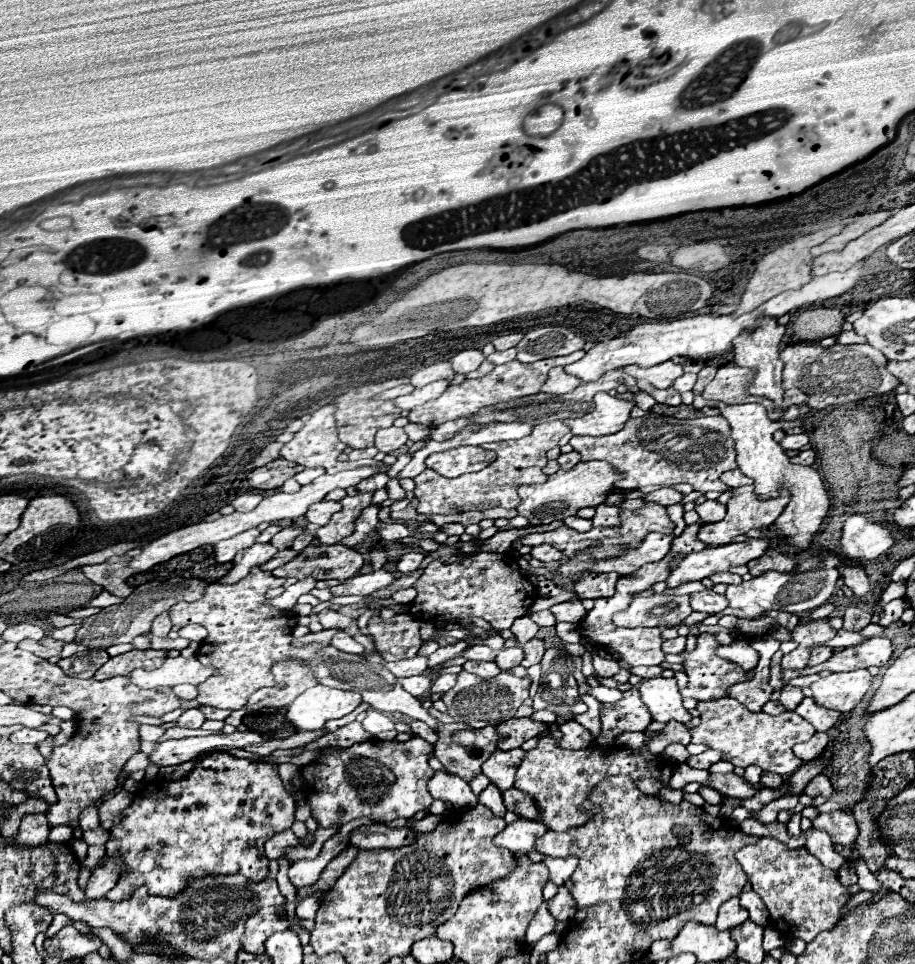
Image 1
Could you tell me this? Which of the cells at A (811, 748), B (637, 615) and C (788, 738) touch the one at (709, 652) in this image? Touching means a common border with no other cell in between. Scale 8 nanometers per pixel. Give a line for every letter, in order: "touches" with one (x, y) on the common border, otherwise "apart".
A: apart
B: apart
C: touches (713, 699)

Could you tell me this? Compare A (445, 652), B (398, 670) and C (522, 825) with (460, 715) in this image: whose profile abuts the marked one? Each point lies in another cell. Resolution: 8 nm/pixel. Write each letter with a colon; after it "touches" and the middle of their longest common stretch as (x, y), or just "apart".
A: apart
B: apart
C: apart

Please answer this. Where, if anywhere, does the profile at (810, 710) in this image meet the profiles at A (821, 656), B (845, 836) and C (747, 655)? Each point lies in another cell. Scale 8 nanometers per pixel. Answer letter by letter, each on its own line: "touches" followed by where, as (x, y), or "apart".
A: apart
B: apart
C: apart

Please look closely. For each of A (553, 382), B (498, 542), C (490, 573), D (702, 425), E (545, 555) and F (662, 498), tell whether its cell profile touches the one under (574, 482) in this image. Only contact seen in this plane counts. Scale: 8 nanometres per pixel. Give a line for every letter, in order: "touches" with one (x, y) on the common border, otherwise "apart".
A: apart
B: touches (547, 523)
C: apart
D: touches (612, 464)
E: apart
F: apart

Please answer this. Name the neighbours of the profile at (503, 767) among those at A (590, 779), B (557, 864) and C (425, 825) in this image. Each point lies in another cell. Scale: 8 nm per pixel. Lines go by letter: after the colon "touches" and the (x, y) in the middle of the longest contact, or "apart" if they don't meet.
A: touches (517, 769)
B: apart
C: apart

